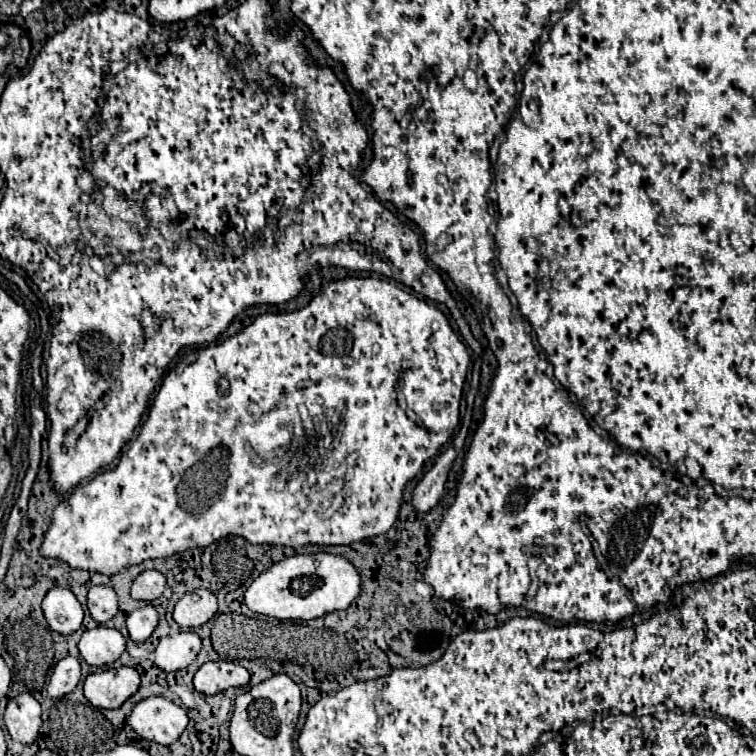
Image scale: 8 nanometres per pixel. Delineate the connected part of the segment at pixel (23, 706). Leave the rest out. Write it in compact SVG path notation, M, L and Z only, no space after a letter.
M24 691L8 701L4 723L14 741L20 741L24 745L36 741L42 727L42 711L40 703L34 699L34 695L30 695L30 691Z

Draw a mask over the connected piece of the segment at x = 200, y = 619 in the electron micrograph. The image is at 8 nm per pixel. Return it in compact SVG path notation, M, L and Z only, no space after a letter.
M210 589L186 593L174 607L174 621L180 627L198 627L208 623L218 611L216 595Z

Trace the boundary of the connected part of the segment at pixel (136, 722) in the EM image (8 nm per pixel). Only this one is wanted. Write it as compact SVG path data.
M160 695L138 701L130 713L132 729L142 739L160 745L174 743L180 737L180 733L186 729L188 721L190 719L182 707Z

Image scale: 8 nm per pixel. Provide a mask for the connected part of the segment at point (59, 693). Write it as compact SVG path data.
M64 657L54 665L46 691L52 699L60 699L74 691L78 681L80 681L80 661L76 657Z

